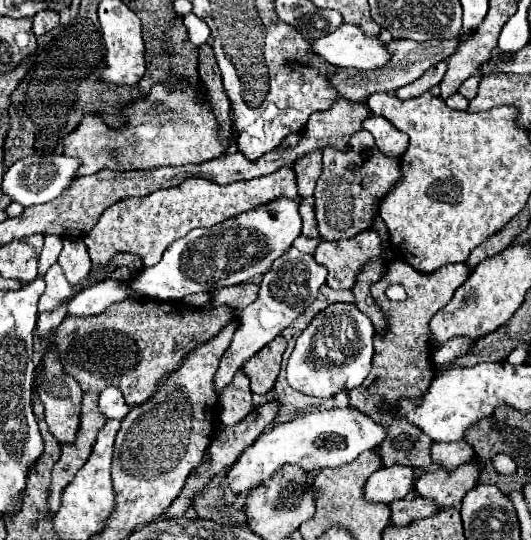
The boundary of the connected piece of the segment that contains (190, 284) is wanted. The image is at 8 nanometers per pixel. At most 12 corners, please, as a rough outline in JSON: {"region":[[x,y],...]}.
{"region":[[279,198],[173,242],[129,282],[107,278],[67,316],[181,302],[265,274],[301,234]]}

